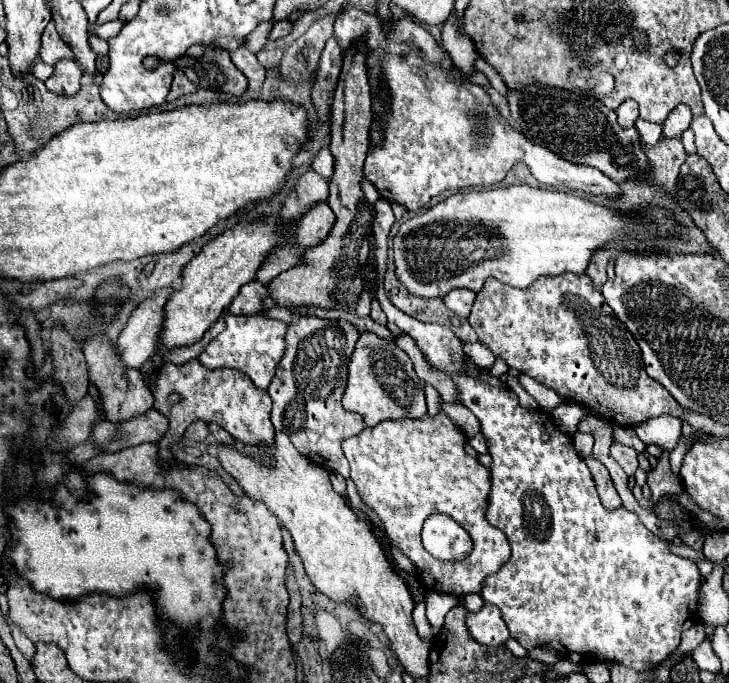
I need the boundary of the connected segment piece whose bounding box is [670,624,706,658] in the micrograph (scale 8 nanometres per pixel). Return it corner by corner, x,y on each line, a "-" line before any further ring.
694,624
694,626
688,628
686,632
682,632
682,642
680,642
680,646
676,648
676,652
674,652
670,658
674,658
674,656
684,656
684,654
692,654
692,650
694,650
704,638
706,638
706,634
704,634
702,624

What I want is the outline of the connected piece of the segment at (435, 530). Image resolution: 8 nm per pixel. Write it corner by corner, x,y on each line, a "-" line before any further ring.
434,514
424,522
422,544
434,558
443,561
462,560
473,547
468,532
444,514

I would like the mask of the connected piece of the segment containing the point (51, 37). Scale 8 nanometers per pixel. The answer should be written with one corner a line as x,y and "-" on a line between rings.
50,22
48,28
44,30
44,36
42,36
42,48
40,48
40,58
54,66
56,62
60,60
76,60
74,58
74,52
70,50
70,46
60,38
60,34
56,32
54,24

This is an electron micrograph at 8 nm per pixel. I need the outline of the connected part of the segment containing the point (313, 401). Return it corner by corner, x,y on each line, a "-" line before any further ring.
300,316
288,326
288,350
268,388
274,428
284,432
302,456
344,478
350,477
350,468
340,444
366,426
358,414
346,412
340,402
346,388
348,362
358,336
358,330
346,320

